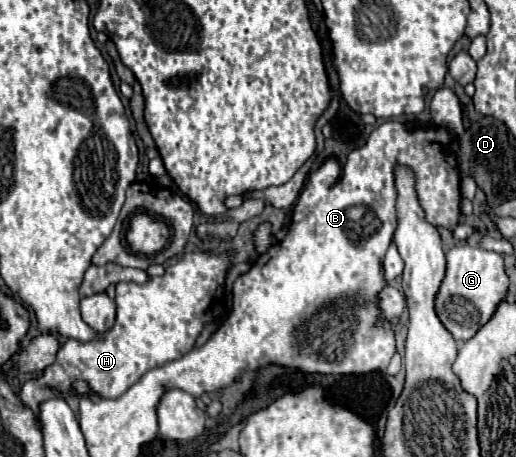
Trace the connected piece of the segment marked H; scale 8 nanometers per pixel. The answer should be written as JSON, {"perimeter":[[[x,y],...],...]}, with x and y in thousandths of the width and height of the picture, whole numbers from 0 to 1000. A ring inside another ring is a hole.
{"perimeter":[[[399,549],[360,554],[341,580],[326,584],[318,606],[295,606],[283,624],[229,619],[225,624],[225,707],[213,724],[174,751],[128,746],[109,777],[109,790],[70,829],[58,829],[35,856],[43,882],[66,899],[78,930],[78,882],[101,869],[132,873],[143,856],[143,834],[163,829],[174,856],[198,873],[229,873],[244,860],[287,807],[302,794],[349,786],[372,759],[395,711],[395,681],[411,663],[415,637],[434,619],[442,567]]]}

